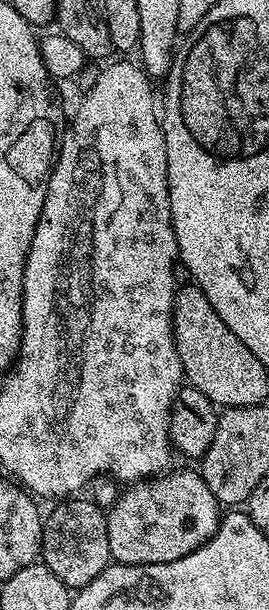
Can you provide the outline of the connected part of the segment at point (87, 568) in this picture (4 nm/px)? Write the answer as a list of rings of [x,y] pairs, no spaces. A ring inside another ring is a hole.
[[[71,498],[61,503],[42,525],[41,553],[42,565],[54,572],[70,590],[86,586],[106,569],[112,558],[107,537],[106,511],[92,499]]]

